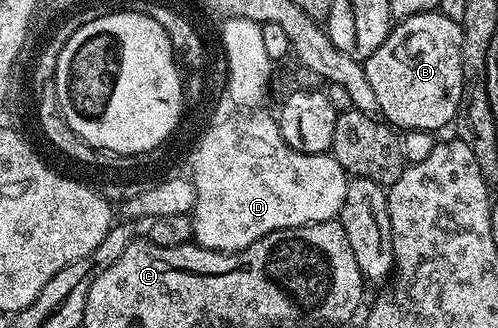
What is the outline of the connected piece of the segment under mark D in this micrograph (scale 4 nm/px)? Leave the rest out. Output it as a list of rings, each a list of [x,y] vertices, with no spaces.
[[[249,113],[246,119],[225,119],[217,123],[201,139],[193,159],[191,178],[195,185],[195,205],[192,242],[212,251],[242,251],[267,233],[308,223],[327,223],[336,220],[347,197],[350,176],[335,161],[332,154],[308,155],[291,149],[283,141],[281,124],[261,113]]]

